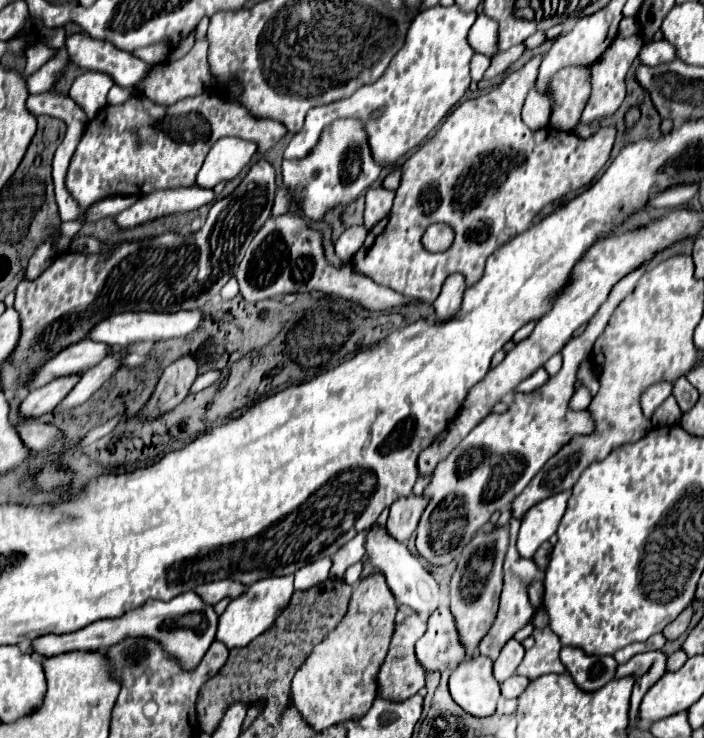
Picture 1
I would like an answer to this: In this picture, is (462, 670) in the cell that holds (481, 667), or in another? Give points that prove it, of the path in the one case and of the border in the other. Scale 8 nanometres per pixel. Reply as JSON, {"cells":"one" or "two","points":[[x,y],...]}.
{"cells":"one","points":[[471,668]]}

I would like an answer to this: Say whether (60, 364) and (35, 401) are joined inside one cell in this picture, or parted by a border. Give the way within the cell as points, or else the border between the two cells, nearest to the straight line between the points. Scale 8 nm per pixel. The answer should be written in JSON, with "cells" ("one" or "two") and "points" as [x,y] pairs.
{"cells":"two","points":[[26,392],[37,390],[38,388],[44,387],[46,384],[49,384],[52,380],[58,379],[60,376],[69,376],[72,374],[82,373]]}

